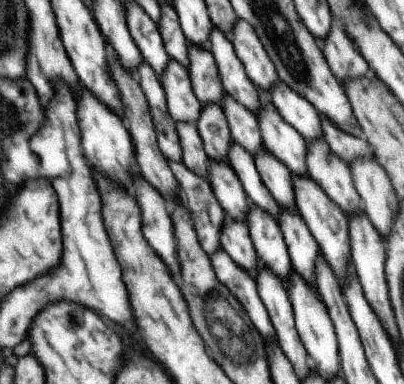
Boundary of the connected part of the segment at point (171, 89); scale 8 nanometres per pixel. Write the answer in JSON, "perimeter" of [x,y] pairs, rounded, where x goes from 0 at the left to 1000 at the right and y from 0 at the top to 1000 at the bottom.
{"perimeter":[[[416,151],[396,214],[428,315],[480,320],[500,273],[473,232],[465,185],[428,151]]]}

